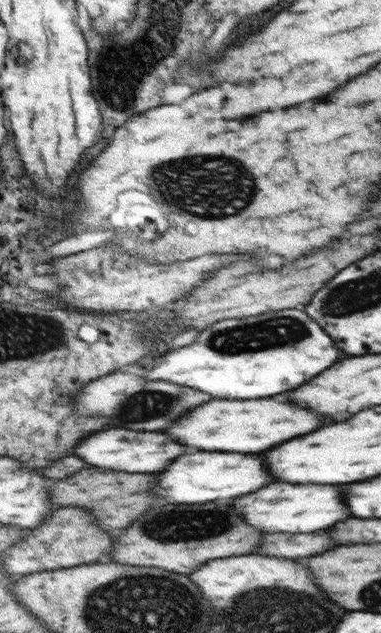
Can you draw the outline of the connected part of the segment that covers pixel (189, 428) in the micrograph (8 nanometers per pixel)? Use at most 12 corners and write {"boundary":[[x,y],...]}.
{"boundary":[[285,395],[213,398],[167,433],[201,452],[257,453],[323,427]]}

